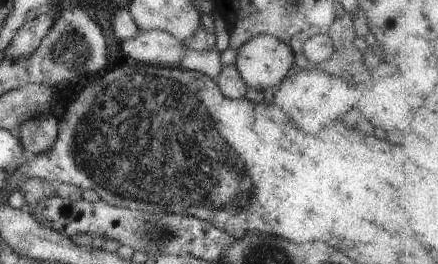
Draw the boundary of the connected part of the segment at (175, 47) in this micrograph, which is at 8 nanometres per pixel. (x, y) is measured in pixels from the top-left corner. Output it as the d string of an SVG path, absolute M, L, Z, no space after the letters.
M157 29L139 31L137 37L121 42L121 49L125 49L125 55L137 63L161 67L178 67L185 55L183 42Z

